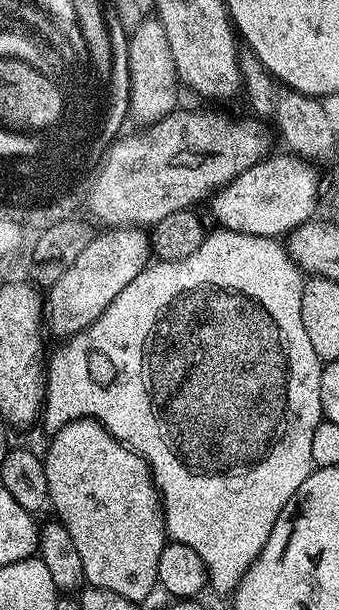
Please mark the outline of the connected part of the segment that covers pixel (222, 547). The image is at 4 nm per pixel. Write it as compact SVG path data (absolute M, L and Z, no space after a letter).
M220 228L206 233L203 244L187 260L178 262L154 261L146 266L115 300L86 330L71 338L64 346L62 354L54 356L47 364L47 381L44 383L43 420L49 432L62 430L69 422L80 418L93 418L111 436L125 443L130 450L140 454L149 466L157 493L161 495L161 509L165 512L165 533L172 541L187 544L194 552L199 552L203 560L207 582L219 593L236 591L241 578L251 568L253 561L263 552L283 504L299 492L299 484L307 480L315 467L311 460L311 440L315 428L323 421L319 404L319 376L323 365L315 356L311 340L303 329L303 271L291 257L290 251L276 238L256 238L250 234L240 234Z

